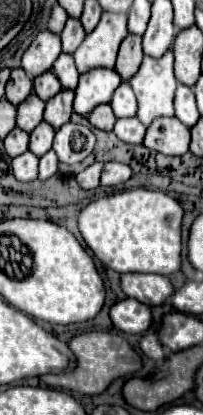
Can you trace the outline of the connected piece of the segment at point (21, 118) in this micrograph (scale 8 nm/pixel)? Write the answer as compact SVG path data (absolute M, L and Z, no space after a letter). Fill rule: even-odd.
M30 93L28 99L18 105L16 125L30 133L42 121L42 113L44 113L44 101L36 93Z

